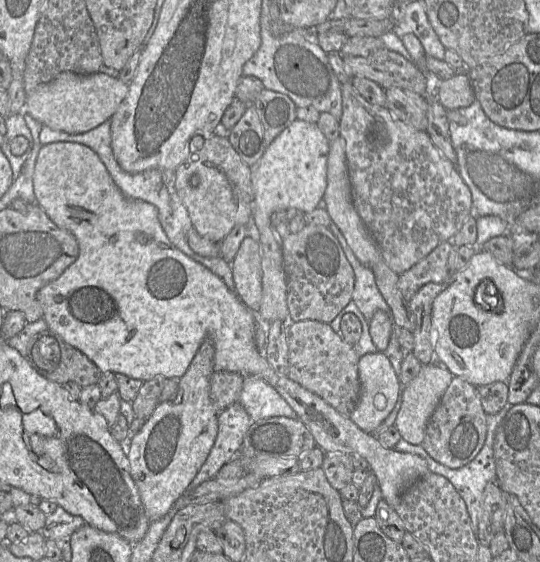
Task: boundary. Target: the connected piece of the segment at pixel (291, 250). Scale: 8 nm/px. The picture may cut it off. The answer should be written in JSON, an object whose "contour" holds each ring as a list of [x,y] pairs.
{"contour":[[[307,224],[299,232],[288,234],[281,241],[281,249],[289,322],[331,322],[351,301],[354,287],[353,269],[336,237],[327,227]]]}

